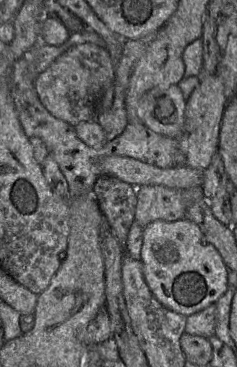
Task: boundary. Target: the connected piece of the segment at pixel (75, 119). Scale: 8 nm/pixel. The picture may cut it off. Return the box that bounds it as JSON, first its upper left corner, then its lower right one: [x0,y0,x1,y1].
[34,43,115,127]

